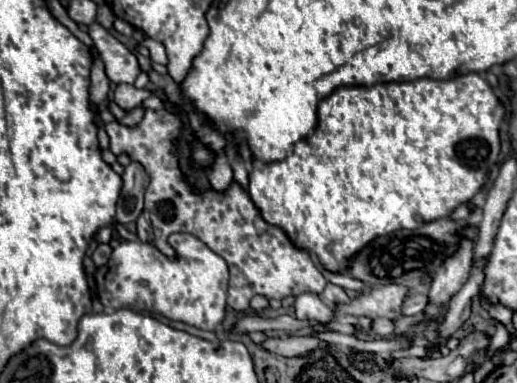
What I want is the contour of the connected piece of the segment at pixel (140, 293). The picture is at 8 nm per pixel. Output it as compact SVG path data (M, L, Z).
M174 233L168 243L176 249L178 259L172 261L160 249L142 241L120 243L108 261L108 265L96 271L98 297L104 307L122 309L132 307L162 315L170 321L182 321L204 331L214 331L224 321L224 305L228 293L228 265L226 261L210 251L200 239L188 233Z

